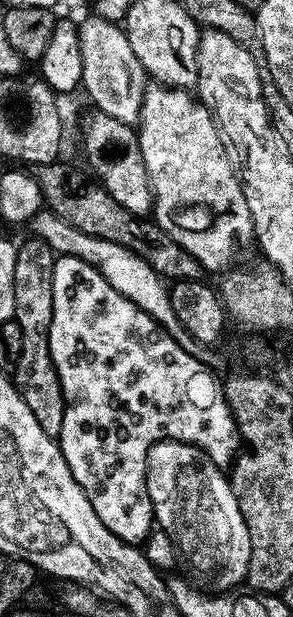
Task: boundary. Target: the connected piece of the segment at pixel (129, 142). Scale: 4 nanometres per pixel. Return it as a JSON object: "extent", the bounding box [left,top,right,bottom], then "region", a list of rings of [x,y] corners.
{"extent":[85,111,153,218],"region":[[[90,111],[85,120],[85,156],[89,159],[92,175],[102,188],[108,190],[111,198],[123,206],[123,210],[131,210],[131,214],[145,218],[153,210],[153,187],[147,174],[147,166],[143,166],[143,150],[139,150],[137,134],[132,124],[119,122],[119,118],[111,118],[111,114]]]}

